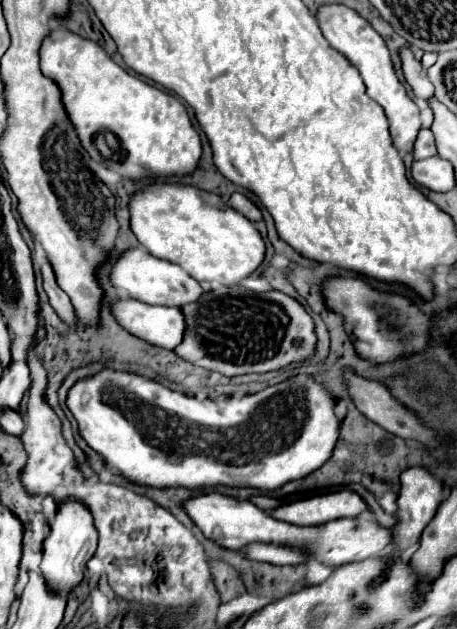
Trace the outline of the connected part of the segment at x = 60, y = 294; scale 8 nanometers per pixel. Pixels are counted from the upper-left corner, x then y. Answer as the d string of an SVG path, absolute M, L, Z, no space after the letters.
M45 262L41 266L41 274L43 274L43 288L49 296L49 304L53 306L53 310L57 312L57 316L69 326L69 328L77 328L77 316L75 316L75 310L71 306L71 300L69 296L57 286L55 282L55 274L53 274L53 268Z

